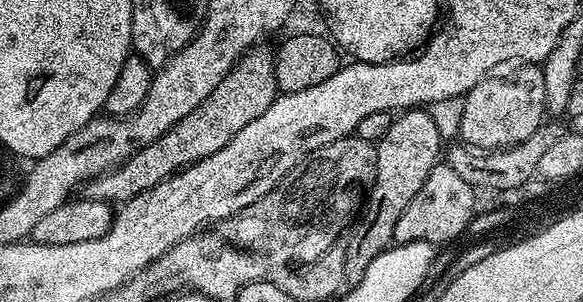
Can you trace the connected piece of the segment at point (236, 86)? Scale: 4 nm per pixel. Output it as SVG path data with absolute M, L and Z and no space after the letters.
M257 46L245 54L226 74L210 94L186 118L182 118L170 131L162 134L150 146L139 148L126 163L103 172L83 185L82 192L87 199L107 201L112 206L125 204L139 192L150 190L190 164L197 164L202 158L222 150L242 126L254 122L258 114L274 103L278 95L276 86L276 58L271 51L263 52Z

